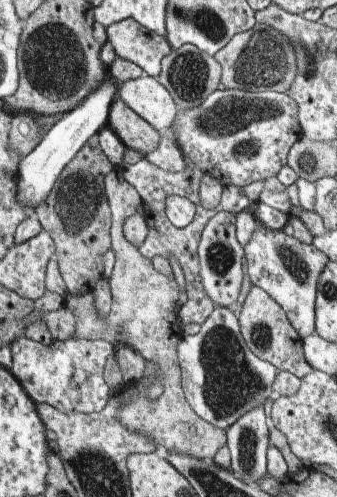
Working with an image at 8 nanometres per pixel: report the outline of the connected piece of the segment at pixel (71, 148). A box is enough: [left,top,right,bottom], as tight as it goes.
[17,80,118,210]

